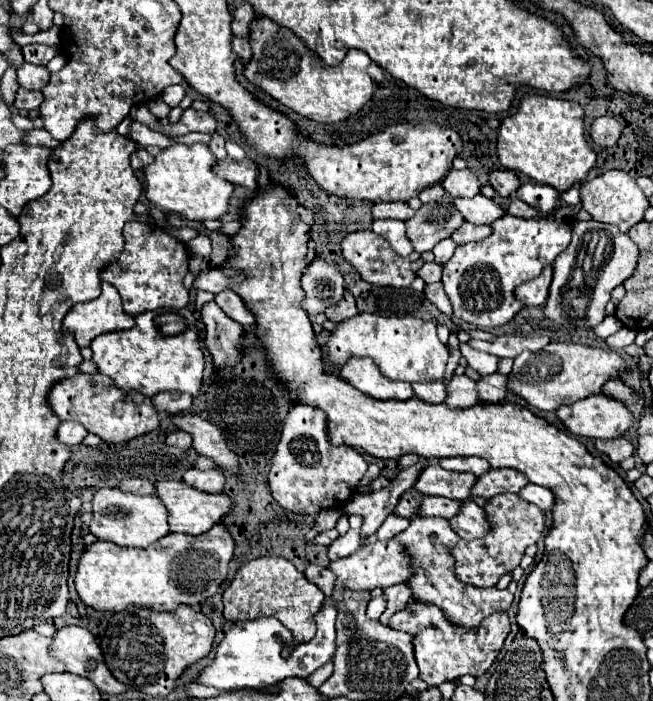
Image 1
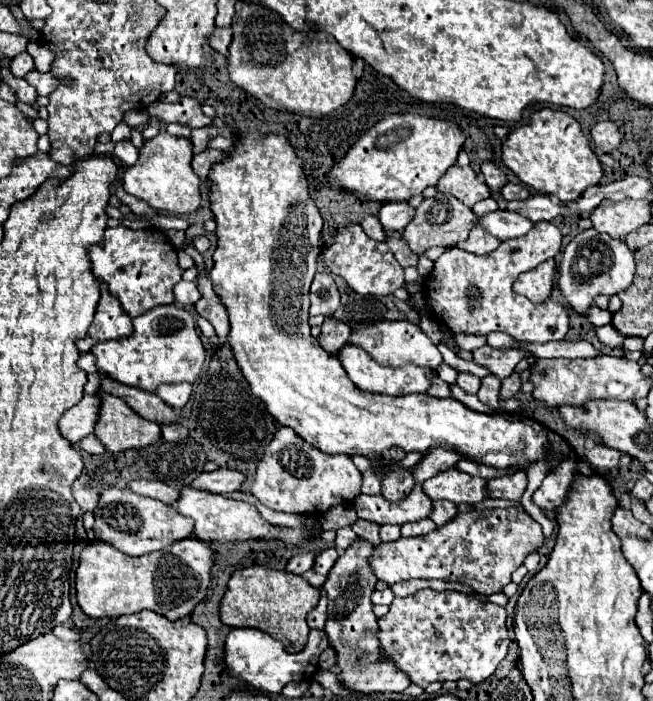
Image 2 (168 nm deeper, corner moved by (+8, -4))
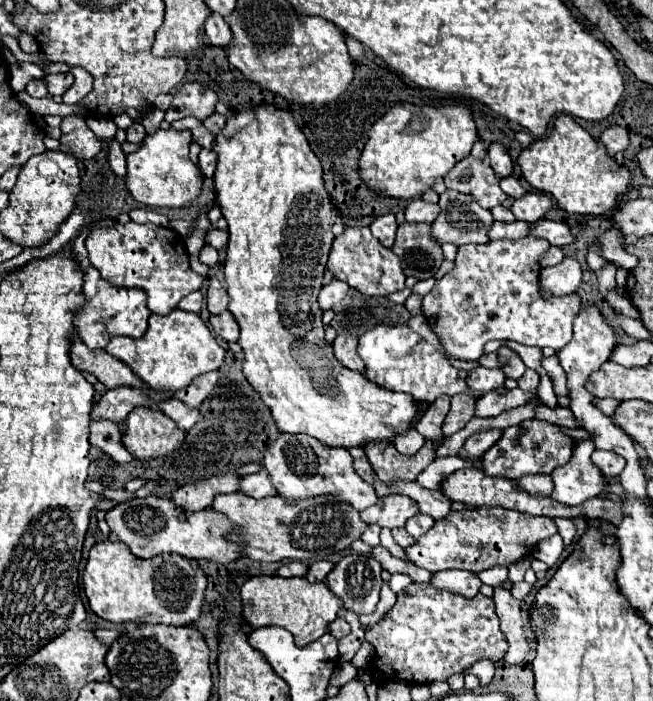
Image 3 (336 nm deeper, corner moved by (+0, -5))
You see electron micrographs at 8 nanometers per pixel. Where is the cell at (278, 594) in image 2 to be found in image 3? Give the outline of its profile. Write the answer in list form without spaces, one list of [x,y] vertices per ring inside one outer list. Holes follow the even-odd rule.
[[[256,575],[250,577],[242,589],[242,617],[244,621],[258,629],[266,625],[276,625],[294,635],[298,647],[304,647],[326,633],[326,625],[336,619],[342,603],[326,587],[326,583],[310,583],[306,577],[278,577],[278,575]]]

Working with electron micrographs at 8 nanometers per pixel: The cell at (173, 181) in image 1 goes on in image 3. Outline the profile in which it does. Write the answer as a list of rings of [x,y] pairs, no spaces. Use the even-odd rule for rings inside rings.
[[[158,129],[156,133],[146,135],[142,147],[136,153],[126,155],[126,189],[130,191],[130,195],[148,207],[178,209],[190,205],[202,193],[202,173],[188,157],[190,141],[190,131]]]

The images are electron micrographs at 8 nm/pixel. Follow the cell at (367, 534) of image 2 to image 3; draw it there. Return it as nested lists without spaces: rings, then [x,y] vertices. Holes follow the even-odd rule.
[[[382,529],[382,533],[380,533],[380,541],[382,541],[382,545],[384,545],[394,557],[404,559],[404,551],[402,551],[402,547],[392,539],[392,533],[390,533],[388,529]]]

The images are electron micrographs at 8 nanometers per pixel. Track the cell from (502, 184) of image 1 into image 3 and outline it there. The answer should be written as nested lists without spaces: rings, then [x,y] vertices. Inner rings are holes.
[[[494,143],[488,149],[488,159],[490,159],[490,165],[492,165],[494,173],[498,175],[498,179],[504,179],[504,177],[512,175],[512,161],[510,161],[510,155],[506,153],[506,149],[502,145]]]

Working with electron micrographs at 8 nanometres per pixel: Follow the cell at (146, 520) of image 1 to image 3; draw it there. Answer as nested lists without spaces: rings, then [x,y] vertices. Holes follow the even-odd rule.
[[[144,497],[132,499],[128,503],[114,505],[106,511],[106,523],[110,531],[124,541],[130,551],[140,559],[150,559],[160,553],[178,553],[190,559],[210,559],[216,563],[228,563],[238,559],[242,553],[236,545],[228,543],[222,533],[228,531],[232,525],[230,521],[212,509],[204,511],[184,511],[176,507],[168,497]]]

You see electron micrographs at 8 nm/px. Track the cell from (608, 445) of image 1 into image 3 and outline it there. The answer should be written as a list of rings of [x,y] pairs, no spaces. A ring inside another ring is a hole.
[[[598,449],[592,453],[592,463],[596,467],[600,467],[604,477],[616,477],[616,475],[620,475],[624,465],[626,465],[624,457],[616,455],[612,451],[598,451]]]

